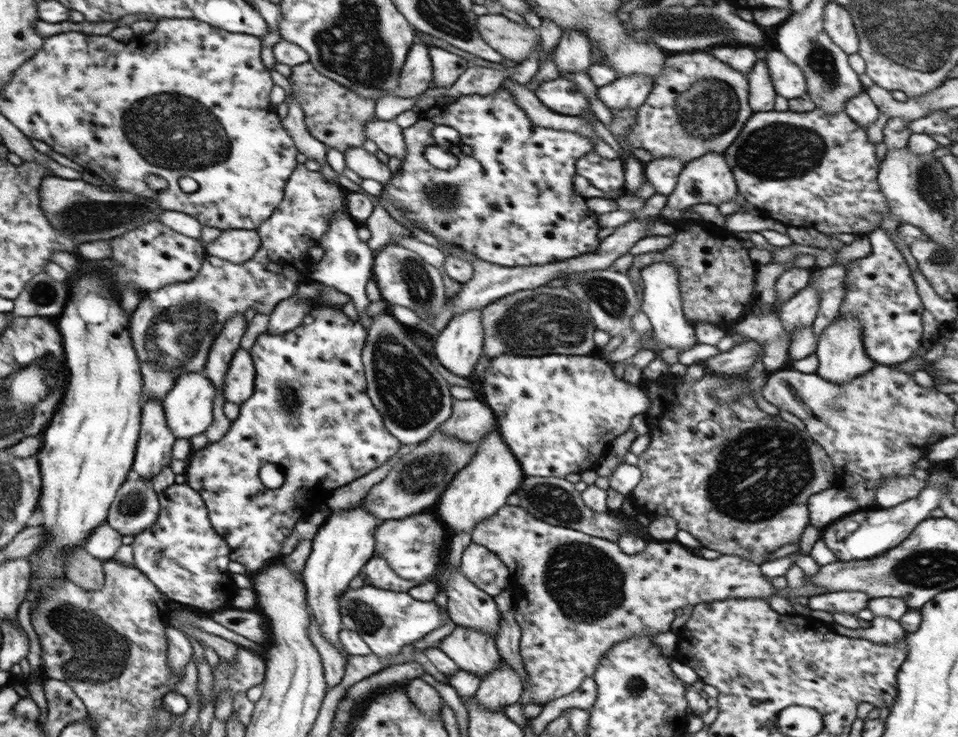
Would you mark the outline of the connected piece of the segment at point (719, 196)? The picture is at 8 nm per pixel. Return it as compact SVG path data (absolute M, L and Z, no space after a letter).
M709 152L700 158L691 160L684 166L677 180L676 188L667 196L666 209L679 212L683 208L692 207L694 204L715 204L730 202L737 193L737 184L732 169L728 167L724 152Z

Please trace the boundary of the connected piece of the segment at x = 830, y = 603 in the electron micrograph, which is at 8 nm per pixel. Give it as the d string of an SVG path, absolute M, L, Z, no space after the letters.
M860 591L830 592L810 596L807 606L811 610L842 611L855 615L867 608L870 599L868 593Z

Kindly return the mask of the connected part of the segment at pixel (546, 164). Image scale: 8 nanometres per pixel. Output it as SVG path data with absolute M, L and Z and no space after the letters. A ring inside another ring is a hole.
M499 85L499 88L491 95L462 95L446 105L436 105L430 110L422 112L419 120L414 125L403 130L403 137L406 143L405 147L407 148L405 158L402 159L398 173L394 173L390 182L383 185L382 196L388 198L394 206L398 206L412 220L415 227L431 233L438 239L462 246L464 250L474 254L477 258L491 262L492 264L500 264L500 266L513 267L550 264L598 250L601 243L601 239L598 238L598 232L601 229L601 226L597 222L598 215L588 210L588 206L586 205L587 198L576 193L574 191L574 185L572 185L572 180L574 180L574 176L577 174L576 161L593 151L595 148L593 140L577 132L552 130L551 128L534 124L526 116L524 109L515 100L515 96L510 94L509 90ZM436 125L455 128L459 132L463 144L472 148L471 154L460 154L459 164L452 170L436 169L434 166L428 164L424 156L426 147L435 145L431 132Z

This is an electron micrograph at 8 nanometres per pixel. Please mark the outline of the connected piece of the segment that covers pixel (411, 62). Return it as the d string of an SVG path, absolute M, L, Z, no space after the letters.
M414 43L400 69L398 96L414 98L429 88L433 81L433 68L429 55L429 47Z

